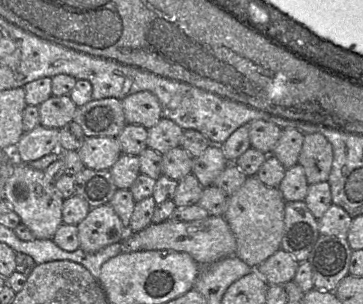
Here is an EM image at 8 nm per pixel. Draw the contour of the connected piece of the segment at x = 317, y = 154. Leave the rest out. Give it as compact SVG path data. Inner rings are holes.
M320 134L305 135L298 164L303 167L309 185L328 181L333 165L331 143Z

